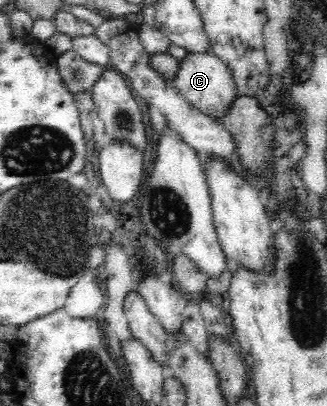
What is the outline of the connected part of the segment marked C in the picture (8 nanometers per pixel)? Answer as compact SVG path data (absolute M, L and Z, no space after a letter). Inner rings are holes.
M189 53L179 60L179 70L174 79L177 92L203 114L214 120L223 121L229 106L238 93L231 69L217 56L205 53Z

